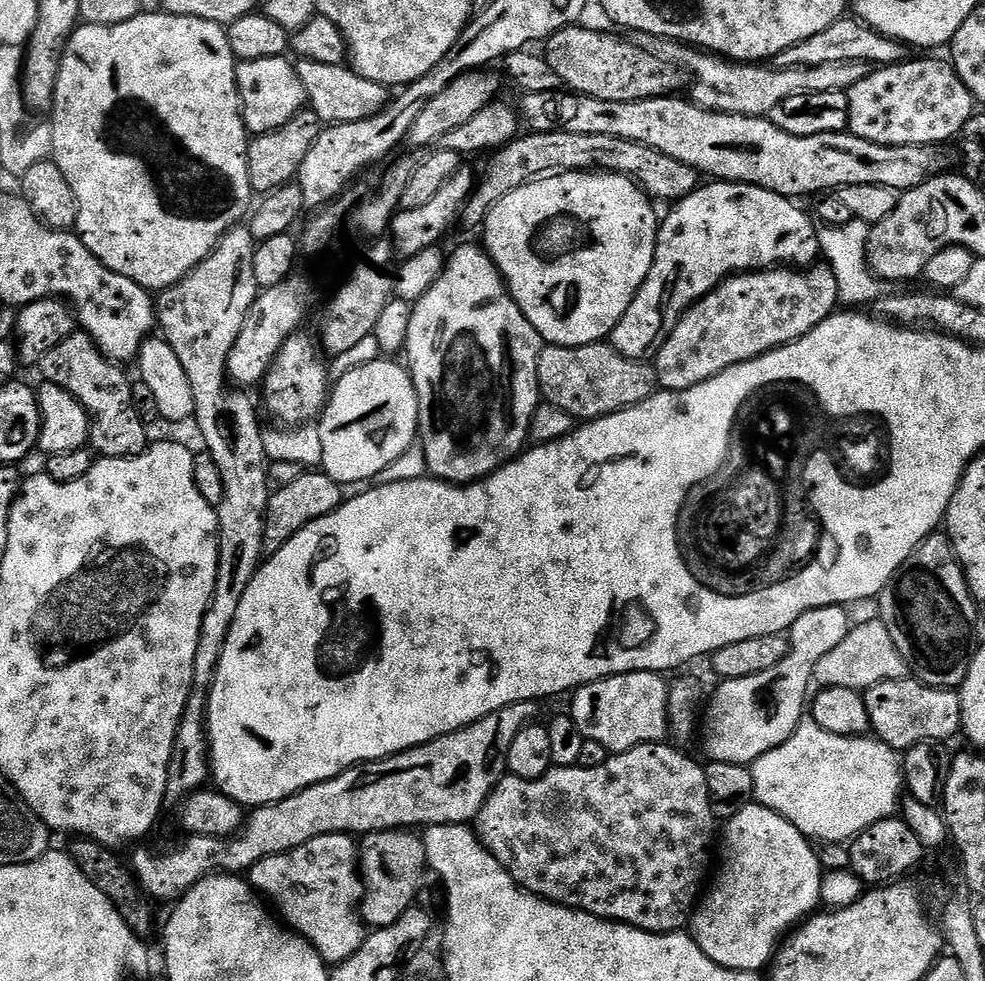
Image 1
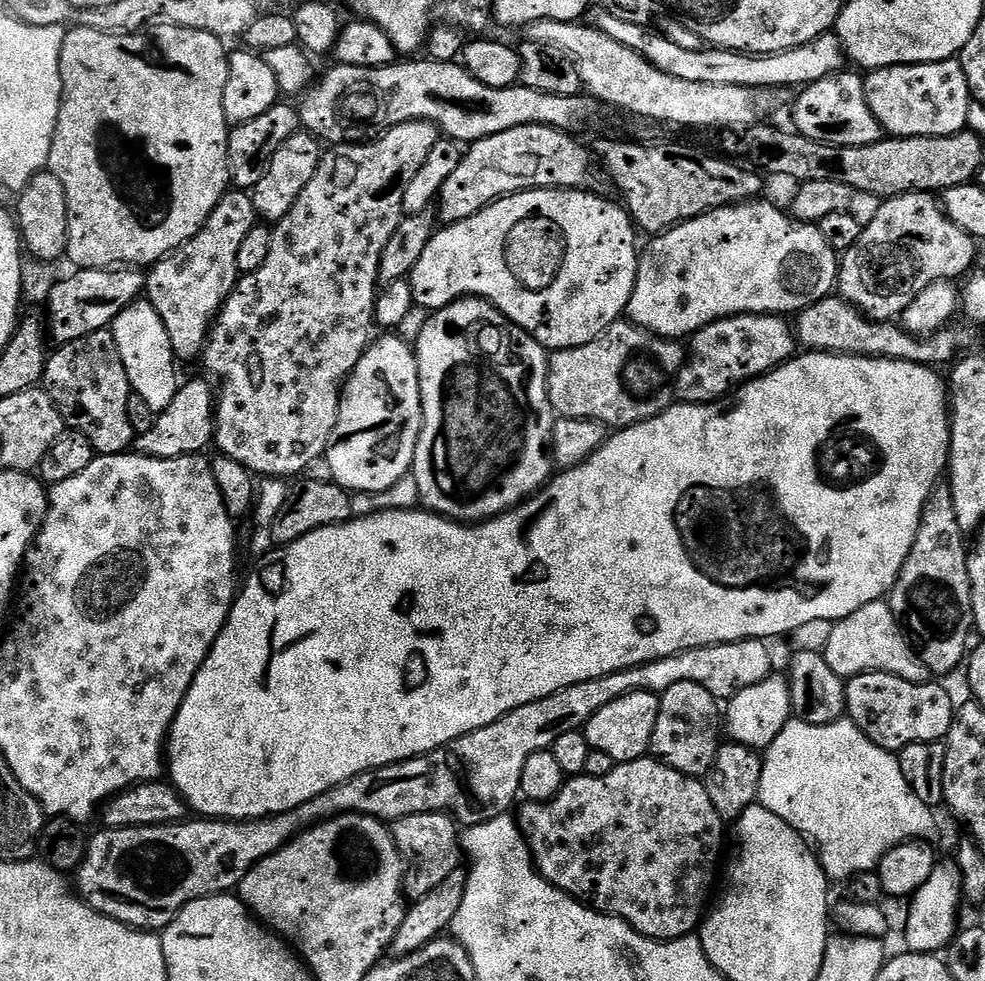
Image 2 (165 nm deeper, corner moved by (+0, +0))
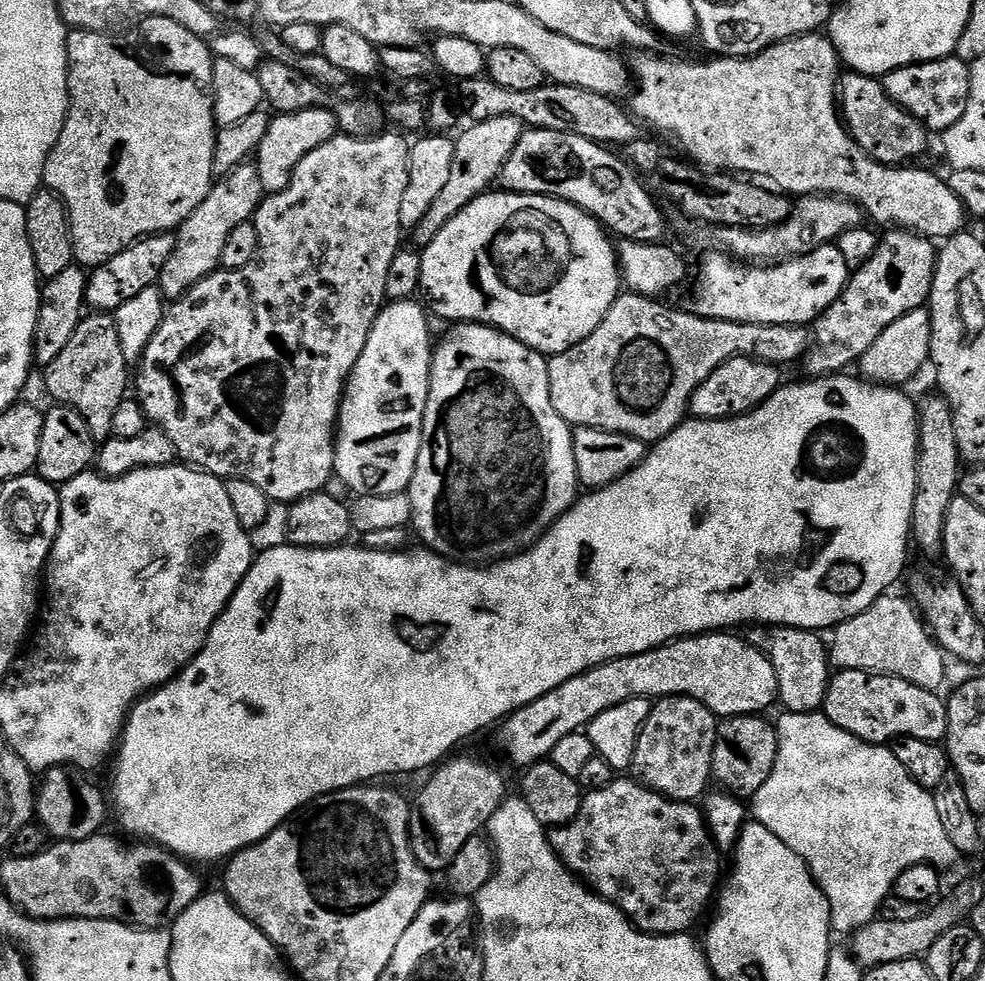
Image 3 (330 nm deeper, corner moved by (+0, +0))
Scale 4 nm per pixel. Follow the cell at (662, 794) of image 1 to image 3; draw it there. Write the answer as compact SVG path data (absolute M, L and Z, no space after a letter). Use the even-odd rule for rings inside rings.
M617 778L610 782L610 786L606 786L602 790L594 790L587 793L577 816L569 824L562 824L559 828L551 829L550 839L552 841L552 849L556 851L558 858L576 877L587 884L589 889L594 890L597 896L601 896L603 900L608 900L616 908L619 908L641 932L650 932L654 936L678 936L687 933L695 926L696 919L707 910L708 903L710 903L710 908L714 897L717 895L718 885L721 883L721 849L717 848L716 841L709 834L708 823L704 820L704 813L695 803L672 800L669 796L663 796L654 790L650 790L645 784L640 783L635 778L627 779Z

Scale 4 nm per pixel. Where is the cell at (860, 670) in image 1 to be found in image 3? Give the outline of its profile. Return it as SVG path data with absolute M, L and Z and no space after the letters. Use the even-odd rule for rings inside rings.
M892 595L880 596L862 614L836 625L830 639L831 663L840 670L897 676L914 682L914 686L939 689L944 680L945 653L933 640L911 599Z

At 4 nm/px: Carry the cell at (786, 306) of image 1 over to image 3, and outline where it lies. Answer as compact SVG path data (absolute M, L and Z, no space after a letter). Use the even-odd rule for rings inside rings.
M735 356L730 362L718 366L688 403L688 411L698 420L729 420L753 412L762 402L766 402L782 386L781 369L774 364L761 364L759 360L747 360Z

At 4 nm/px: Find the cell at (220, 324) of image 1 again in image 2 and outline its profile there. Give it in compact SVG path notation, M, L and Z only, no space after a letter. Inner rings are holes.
M229 190L218 202L218 206L214 206L210 218L206 218L202 230L198 230L194 238L151 265L146 276L146 299L152 303L154 310L158 310L158 318L162 318L162 326L166 326L170 334L170 346L177 361L192 360L195 356L197 359L203 353L216 315L222 310L228 295L236 289L236 282L242 275L238 270L238 249L242 247L246 234L250 234L250 230L257 227L257 224L258 217L251 195L244 190Z

